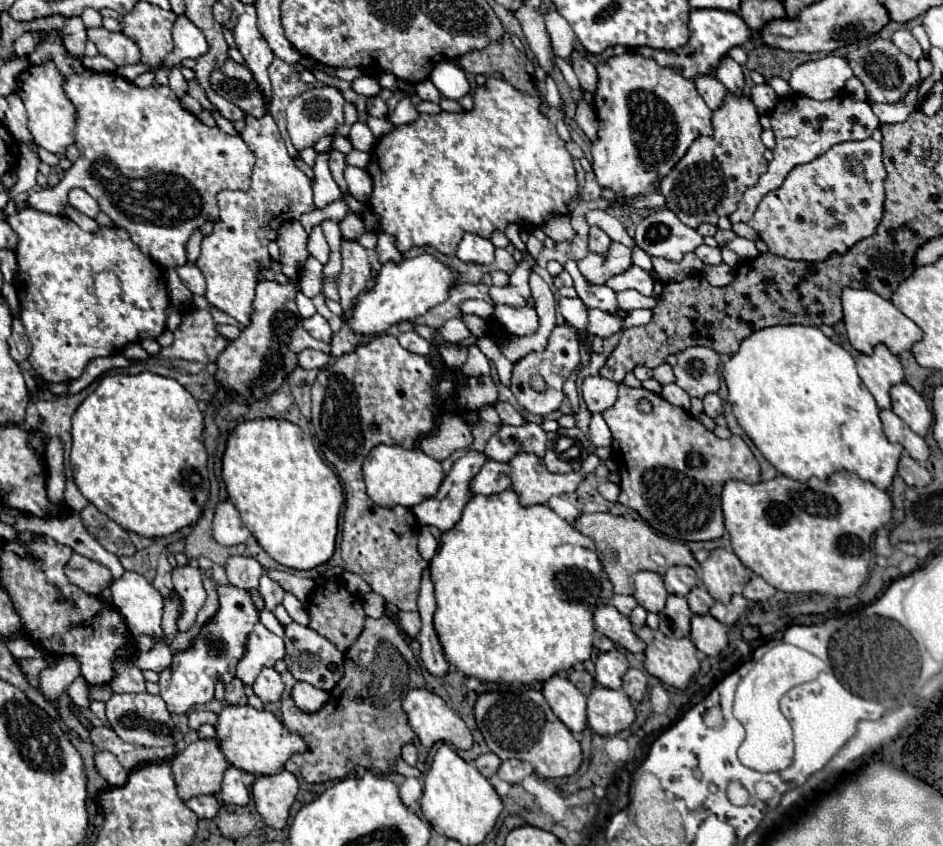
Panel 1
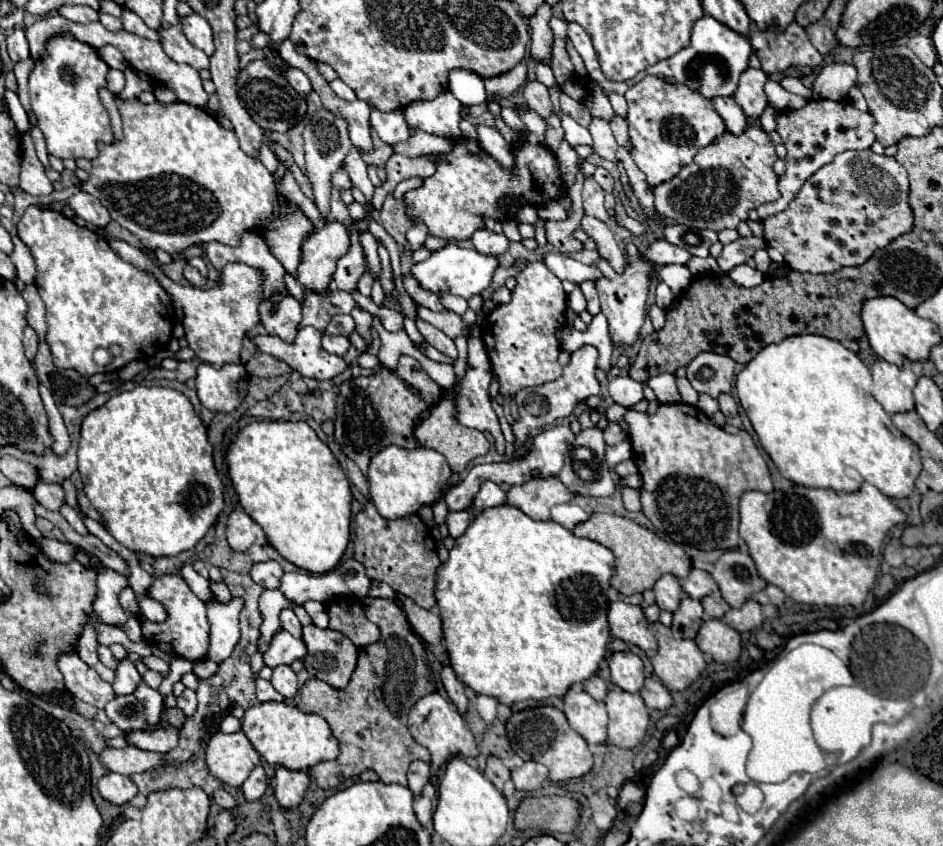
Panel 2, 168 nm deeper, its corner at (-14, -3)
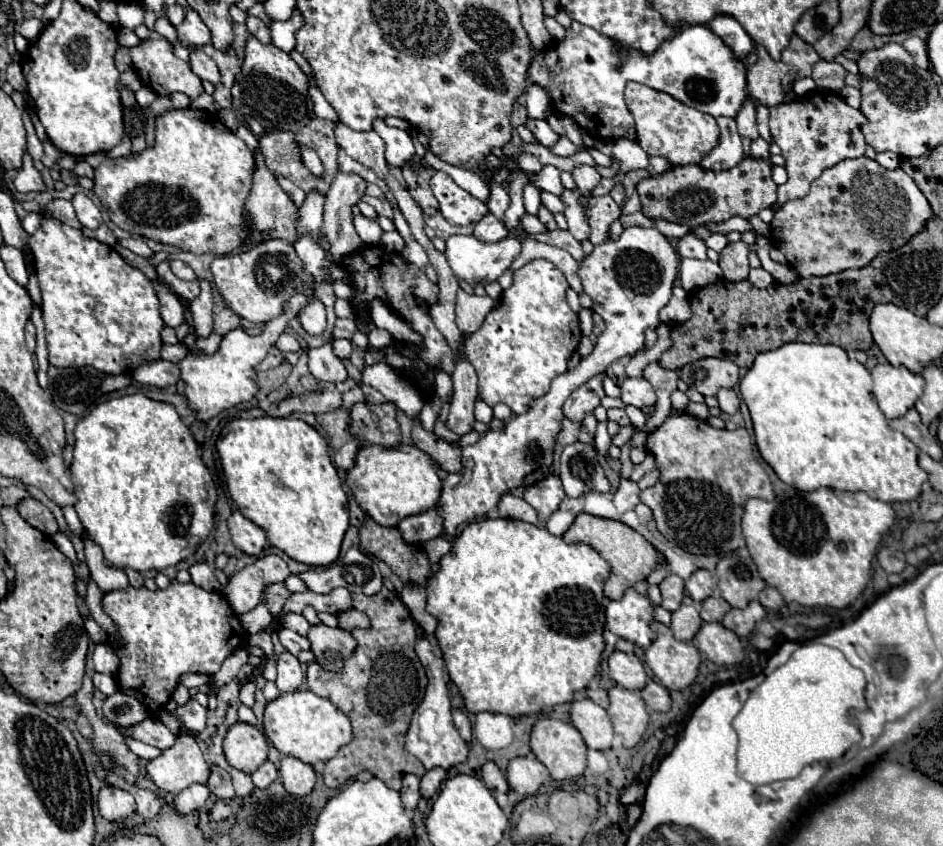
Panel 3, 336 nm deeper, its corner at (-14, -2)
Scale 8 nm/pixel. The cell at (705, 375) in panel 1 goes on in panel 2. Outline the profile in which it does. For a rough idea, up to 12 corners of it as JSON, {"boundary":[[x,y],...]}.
{"boundary":[[701,353],[687,365],[699,393],[731,393],[735,365]]}

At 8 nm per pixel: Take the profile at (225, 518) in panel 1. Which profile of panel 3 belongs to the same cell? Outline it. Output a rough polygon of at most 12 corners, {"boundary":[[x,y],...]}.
{"boundary":[[239,510],[227,520],[233,544],[259,556],[265,530]]}

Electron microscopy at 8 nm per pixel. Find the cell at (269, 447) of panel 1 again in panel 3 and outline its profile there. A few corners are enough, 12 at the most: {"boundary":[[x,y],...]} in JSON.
{"boundary":[[297,418],[217,440],[239,512],[327,566],[349,528],[325,438]]}

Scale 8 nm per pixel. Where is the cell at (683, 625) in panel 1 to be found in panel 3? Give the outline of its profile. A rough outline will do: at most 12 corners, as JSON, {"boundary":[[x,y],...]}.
{"boundary":[[685,596],[671,614],[677,640],[693,640],[703,624],[701,602]]}

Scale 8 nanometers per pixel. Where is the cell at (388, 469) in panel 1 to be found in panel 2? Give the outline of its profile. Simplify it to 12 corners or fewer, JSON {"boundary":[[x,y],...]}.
{"boundary":[[385,447],[367,471],[383,519],[433,505],[447,459],[427,447]]}

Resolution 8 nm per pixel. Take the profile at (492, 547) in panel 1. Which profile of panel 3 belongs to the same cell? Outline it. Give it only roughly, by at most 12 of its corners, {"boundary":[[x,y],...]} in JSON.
{"boundary":[[509,518],[427,586],[469,712],[571,702],[611,566]]}

